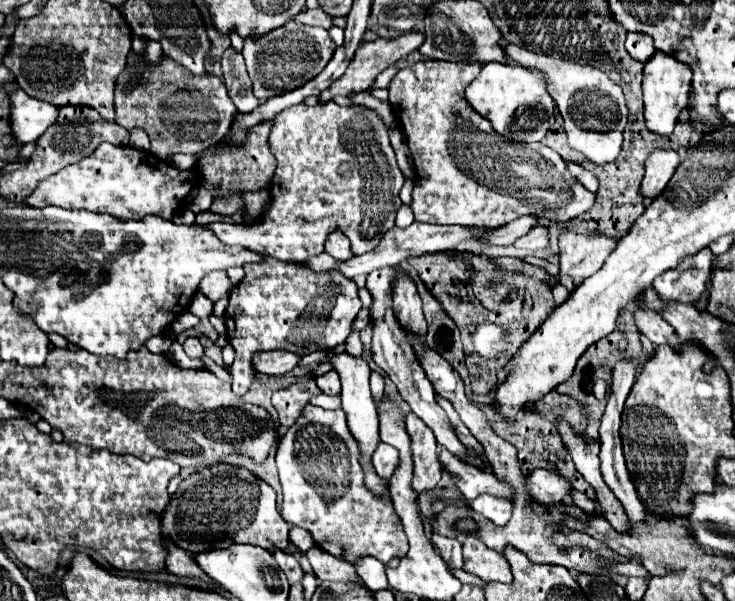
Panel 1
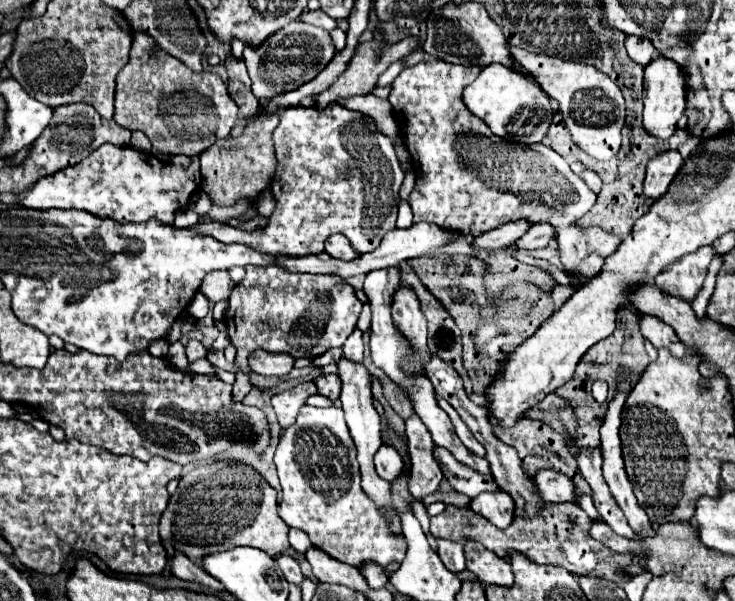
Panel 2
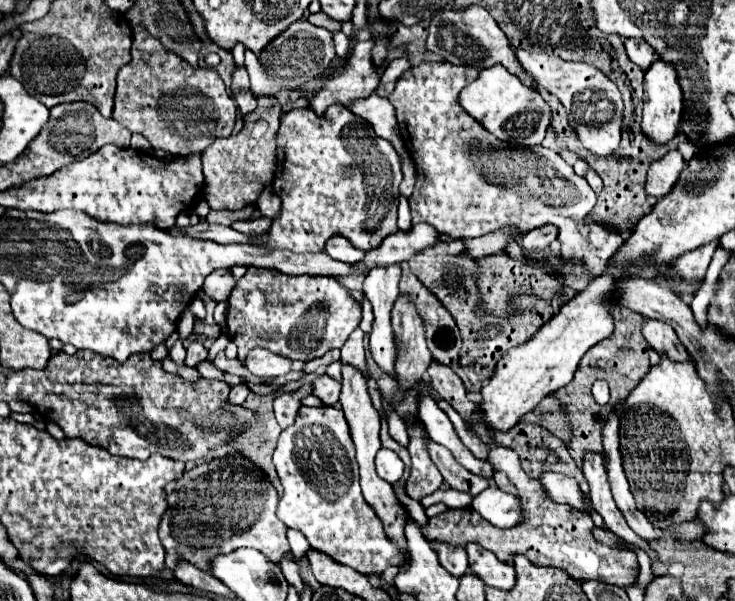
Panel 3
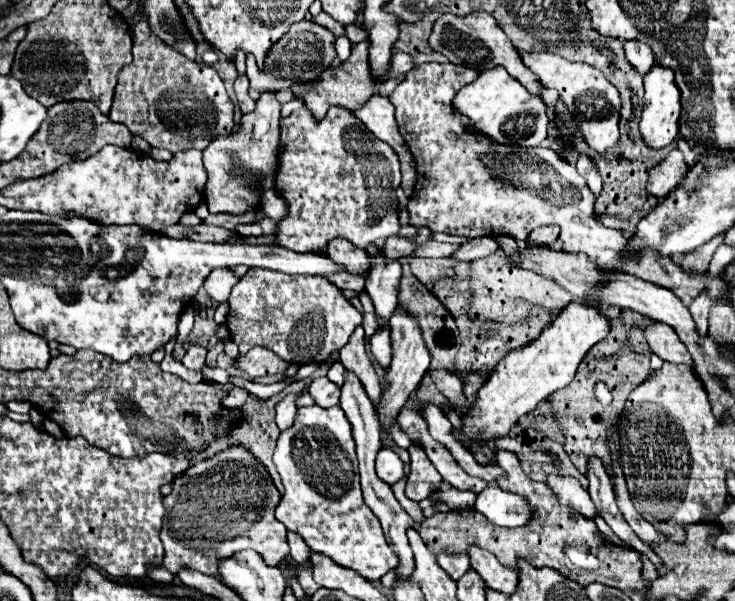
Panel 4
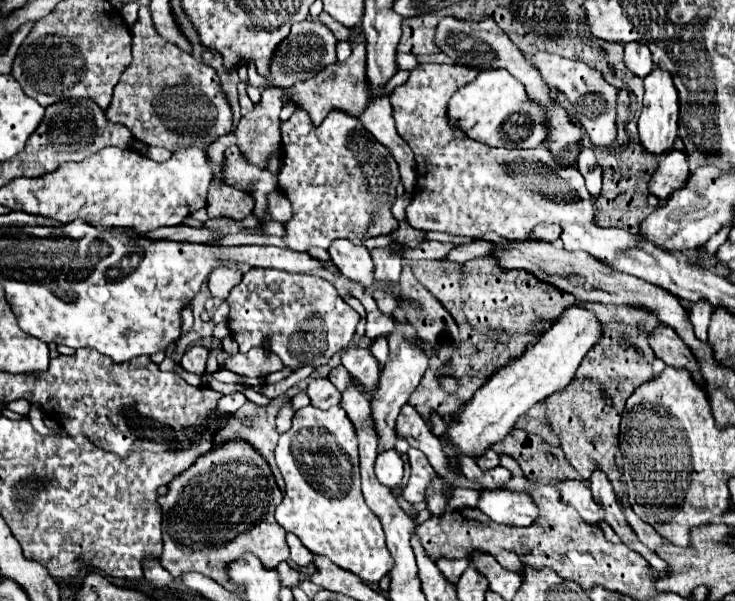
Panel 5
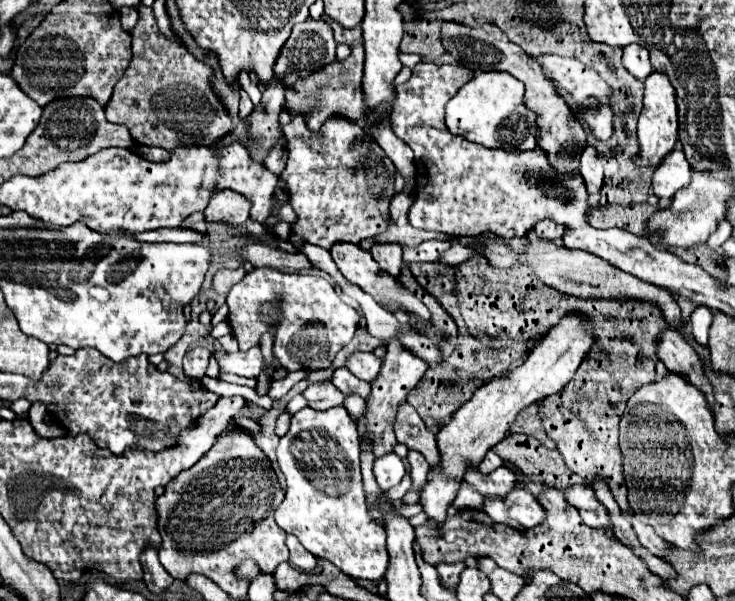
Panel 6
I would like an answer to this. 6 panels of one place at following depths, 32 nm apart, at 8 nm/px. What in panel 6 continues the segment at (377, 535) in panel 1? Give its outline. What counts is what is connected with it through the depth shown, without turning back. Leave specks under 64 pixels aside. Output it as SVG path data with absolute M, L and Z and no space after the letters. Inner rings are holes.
M342 406L330 410L302 408L292 416L288 434L276 448L278 464L286 476L286 496L276 508L278 526L294 534L300 544L318 558L326 558L342 572L380 580L390 556L384 544L384 528L368 512L360 476L360 440L356 422Z

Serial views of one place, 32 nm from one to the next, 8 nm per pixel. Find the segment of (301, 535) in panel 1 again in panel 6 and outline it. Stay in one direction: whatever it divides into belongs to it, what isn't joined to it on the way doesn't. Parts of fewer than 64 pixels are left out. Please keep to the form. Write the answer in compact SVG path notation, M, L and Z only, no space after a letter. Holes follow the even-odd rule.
M290 534L286 538L286 546L290 548L290 564L300 568L300 570L314 570L316 568L316 556L312 556L310 552L304 552L304 546Z

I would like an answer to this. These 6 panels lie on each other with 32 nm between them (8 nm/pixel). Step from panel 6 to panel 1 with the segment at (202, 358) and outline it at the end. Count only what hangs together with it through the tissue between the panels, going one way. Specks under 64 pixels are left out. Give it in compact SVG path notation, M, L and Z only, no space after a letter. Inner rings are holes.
M188 336L182 346L184 346L184 352L186 352L190 358L198 358L198 356L202 356L202 352L204 352L204 348L202 348L202 344L198 342L196 336Z

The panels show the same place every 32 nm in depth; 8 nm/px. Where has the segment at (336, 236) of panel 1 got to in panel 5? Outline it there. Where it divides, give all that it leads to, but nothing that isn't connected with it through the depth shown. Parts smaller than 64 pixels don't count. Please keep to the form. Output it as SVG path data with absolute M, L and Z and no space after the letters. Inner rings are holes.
M334 240L328 248L328 254L332 262L338 266L338 270L346 274L350 280L360 282L364 288L370 288L374 284L374 262L364 246L354 246L348 240Z

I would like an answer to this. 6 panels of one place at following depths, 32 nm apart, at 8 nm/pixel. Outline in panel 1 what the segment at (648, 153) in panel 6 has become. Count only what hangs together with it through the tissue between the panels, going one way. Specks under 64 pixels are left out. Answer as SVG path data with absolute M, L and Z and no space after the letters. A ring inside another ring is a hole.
M656 50L652 60L644 66L644 78L642 78L642 90L644 90L644 118L648 130L668 136L674 130L674 124L682 112L682 108L688 106L690 100L690 84L692 84L692 70L676 60L674 56L668 56L666 52Z

